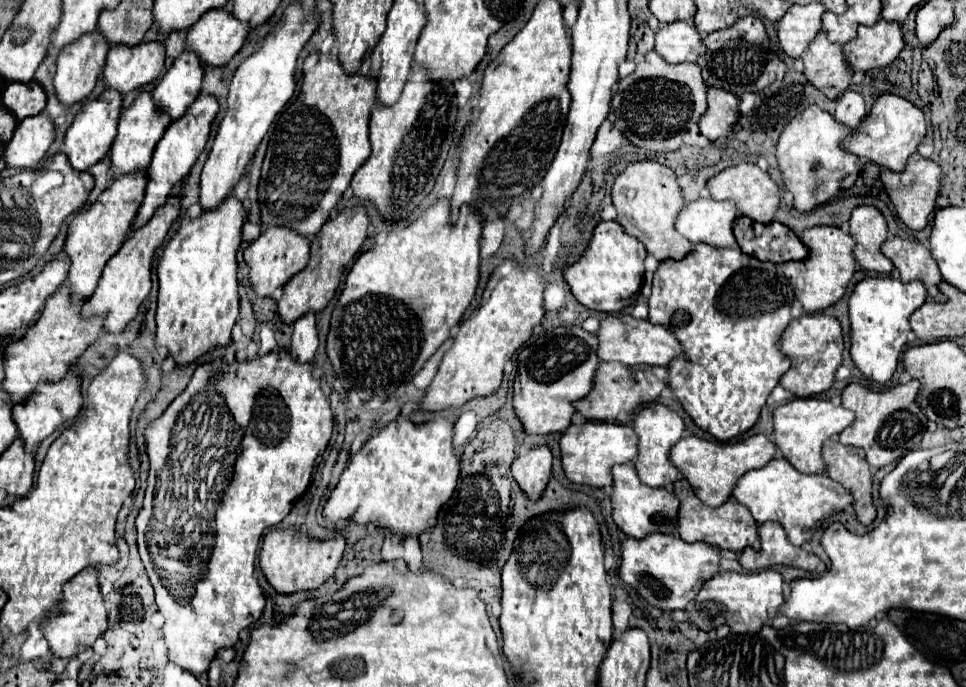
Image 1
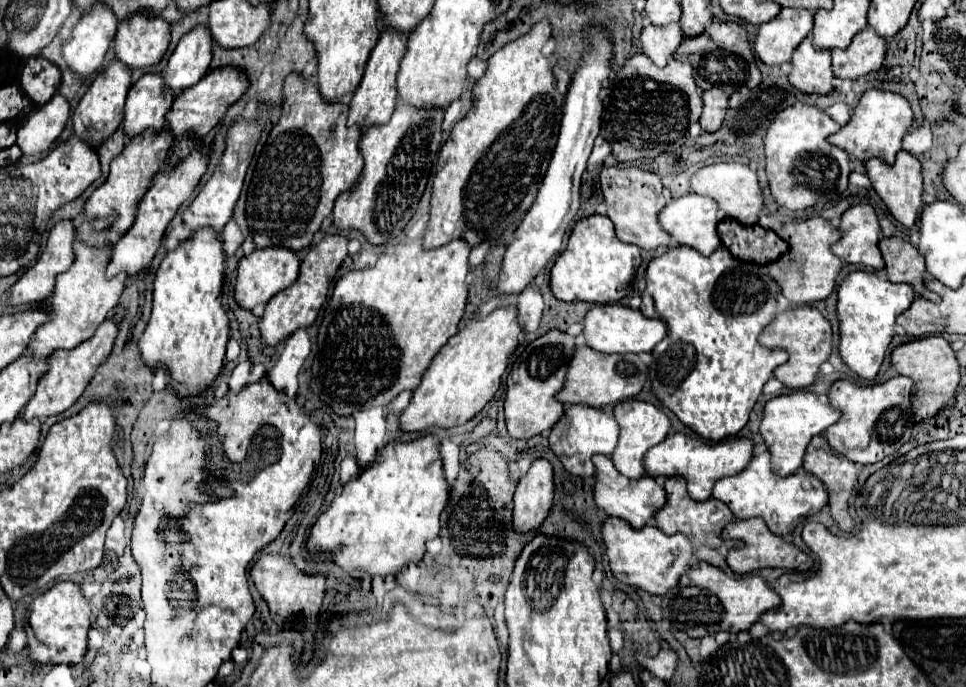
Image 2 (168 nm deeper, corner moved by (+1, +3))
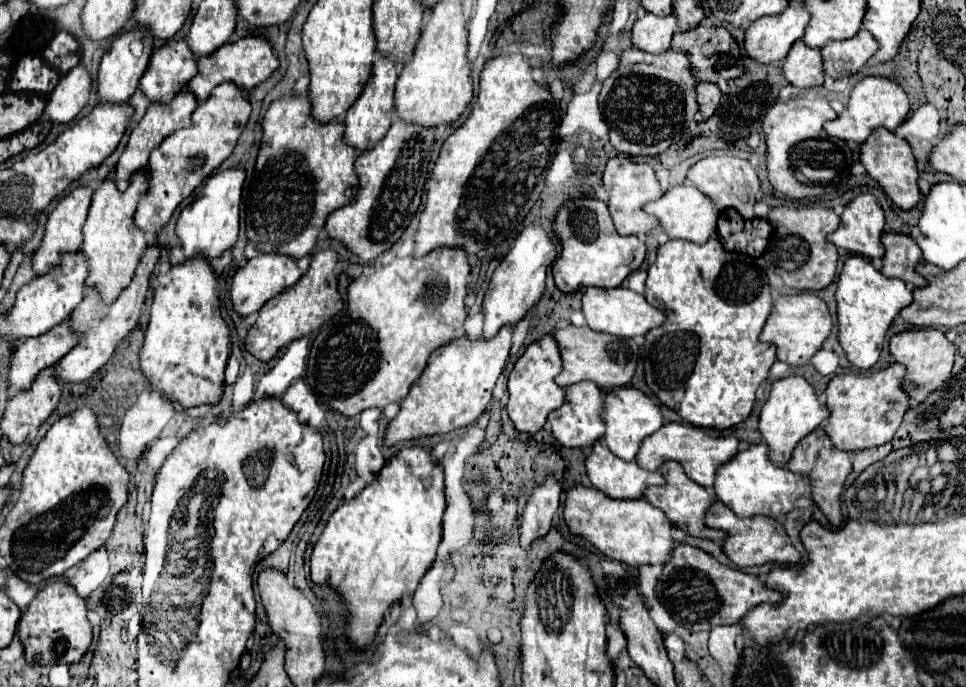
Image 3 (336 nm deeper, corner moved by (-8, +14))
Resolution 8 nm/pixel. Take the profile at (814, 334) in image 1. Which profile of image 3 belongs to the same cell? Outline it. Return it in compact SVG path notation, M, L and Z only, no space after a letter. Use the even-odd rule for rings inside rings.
M800 292L800 294L778 296L774 300L772 312L762 328L760 340L772 342L776 346L778 360L790 366L800 366L800 364L808 364L808 358L812 358L820 350L830 330L832 330L832 318L830 318L830 312L824 300L820 300L816 294Z

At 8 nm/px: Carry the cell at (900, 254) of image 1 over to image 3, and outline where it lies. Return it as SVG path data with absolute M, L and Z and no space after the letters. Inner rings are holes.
M884 232L880 242L886 250L882 256L882 268L880 268L884 276L900 278L912 286L926 286L926 280L914 270L918 258L922 256L922 250L910 236Z

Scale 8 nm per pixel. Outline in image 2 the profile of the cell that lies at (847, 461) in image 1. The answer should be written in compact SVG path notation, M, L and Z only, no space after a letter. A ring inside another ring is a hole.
M817 435L817 437L811 439L811 443L809 443L809 447L807 447L807 455L805 455L803 469L809 471L809 473L813 473L815 477L819 477L819 479L825 483L825 487L827 487L827 491L829 491L831 515L833 515L833 519L839 523L839 527L841 527L843 531L853 531L853 529L855 529L855 521L853 521L853 517L851 517L851 513L849 513L849 499L851 499L851 495L853 495L853 487L855 487L857 475L859 475L857 465L855 465L851 459L847 459L847 457L839 455L837 451L833 451L831 445L827 443L827 439L825 439L823 435Z

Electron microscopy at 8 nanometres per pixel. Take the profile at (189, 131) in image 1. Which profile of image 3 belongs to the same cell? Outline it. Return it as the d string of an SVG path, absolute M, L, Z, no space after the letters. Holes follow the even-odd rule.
M246 36L246 38L240 38L240 40L232 42L232 44L224 44L218 50L214 50L212 54L198 60L198 74L188 82L188 90L194 92L198 102L204 102L208 98L208 94L212 92L212 88L216 88L224 80L230 80L230 82L238 84L242 90L250 92L260 82L270 78L272 72L278 66L280 66L278 58L276 58L276 54L272 50L272 44L266 38L262 38L262 36Z

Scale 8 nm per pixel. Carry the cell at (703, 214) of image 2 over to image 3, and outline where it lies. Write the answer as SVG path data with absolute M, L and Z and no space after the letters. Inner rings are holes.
M680 184L680 186L674 186L670 190L666 190L662 198L658 198L654 202L646 202L644 210L658 218L658 222L664 228L664 232L668 234L668 238L678 238L678 240L688 240L688 242L694 242L694 244L704 244L716 232L718 212L716 212L714 204L710 202L710 198L706 198L706 194L702 194L692 184Z

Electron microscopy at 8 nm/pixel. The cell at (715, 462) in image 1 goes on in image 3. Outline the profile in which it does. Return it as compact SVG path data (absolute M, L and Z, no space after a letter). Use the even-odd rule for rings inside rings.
M670 422L664 424L660 430L656 430L656 434L644 438L636 462L644 470L658 470L666 460L680 462L688 478L692 478L696 484L704 488L712 488L716 478L716 468L728 462L736 452L738 452L738 440L734 436L710 436L702 428L696 428L688 422Z

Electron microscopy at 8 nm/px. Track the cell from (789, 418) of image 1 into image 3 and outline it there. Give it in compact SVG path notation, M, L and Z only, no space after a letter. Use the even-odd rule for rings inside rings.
M784 376L784 378L776 380L770 388L770 396L768 396L766 404L762 406L760 424L758 424L758 430L768 444L770 460L776 466L784 468L792 456L794 446L826 418L828 418L828 408L818 402L814 388L802 376Z

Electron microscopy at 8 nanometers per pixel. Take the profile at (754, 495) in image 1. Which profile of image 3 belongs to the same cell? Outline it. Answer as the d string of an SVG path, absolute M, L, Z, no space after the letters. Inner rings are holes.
M752 444L750 448L740 450L736 458L732 458L732 462L726 462L726 466L716 470L714 492L716 498L724 502L738 518L780 516L790 512L800 498L810 496L810 480L774 466L768 458L766 444Z

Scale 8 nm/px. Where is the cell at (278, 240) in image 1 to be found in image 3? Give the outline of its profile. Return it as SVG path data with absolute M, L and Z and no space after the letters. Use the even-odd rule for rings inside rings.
M258 254L252 260L248 260L244 268L238 268L232 278L232 288L230 288L232 308L238 312L238 316L250 316L252 312L258 312L270 298L294 286L300 280L300 276L302 272L298 270L294 258L280 254Z

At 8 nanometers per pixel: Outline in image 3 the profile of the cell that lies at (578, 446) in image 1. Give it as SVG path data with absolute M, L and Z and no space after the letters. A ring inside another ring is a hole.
M580 382L576 386L566 388L564 406L548 414L550 430L554 438L568 448L592 448L592 444L602 438L604 434L604 420L600 418L602 412L602 394L594 382Z

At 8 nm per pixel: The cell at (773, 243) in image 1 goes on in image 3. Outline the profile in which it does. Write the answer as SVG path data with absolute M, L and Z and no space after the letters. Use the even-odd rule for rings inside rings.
M728 208L720 212L716 234L724 250L758 258L768 246L768 238L772 236L772 226L760 218L744 220L736 210Z

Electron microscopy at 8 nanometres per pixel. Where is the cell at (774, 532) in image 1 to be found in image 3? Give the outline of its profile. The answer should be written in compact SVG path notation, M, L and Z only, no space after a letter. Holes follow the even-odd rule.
M720 500L708 508L708 514L704 516L708 528L720 528L726 532L722 552L740 568L746 566L762 566L768 562L780 562L780 564L796 564L800 560L800 554L790 544L790 538L786 536L786 530L782 524L778 524L770 516L752 516L752 518L738 518L728 506L724 506Z

